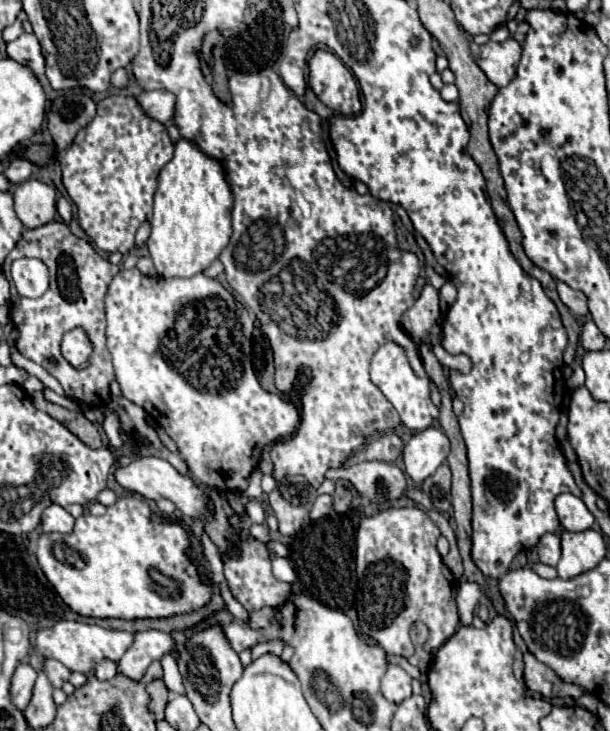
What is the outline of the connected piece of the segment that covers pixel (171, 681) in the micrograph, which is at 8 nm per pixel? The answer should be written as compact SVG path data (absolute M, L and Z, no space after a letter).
M165 655L161 659L161 665L163 665L163 681L165 681L167 689L171 693L185 693L183 677L181 677L181 673L177 669L177 661L171 655Z

